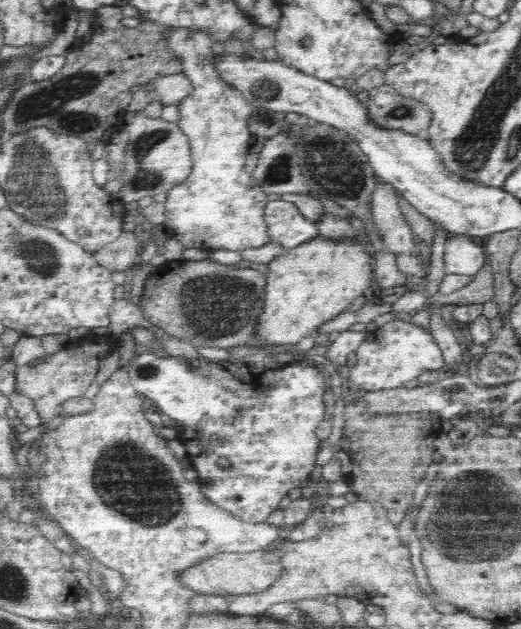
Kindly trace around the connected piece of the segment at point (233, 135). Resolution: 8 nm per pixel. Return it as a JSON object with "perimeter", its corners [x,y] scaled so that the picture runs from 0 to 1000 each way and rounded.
{"perimeter":[[[336,46],[317,59],[326,84],[345,92],[349,116],[370,135],[367,151],[361,151],[345,165],[345,189],[338,192],[345,207],[365,224],[370,266],[365,280],[321,305],[315,358],[321,362],[321,380],[338,380],[357,394],[378,394],[390,399],[434,396],[445,399],[499,394],[520,386],[505,332],[516,321],[514,310],[503,304],[495,289],[488,289],[480,277],[468,272],[472,246],[482,237],[480,203],[476,189],[491,176],[480,169],[449,137],[434,132],[422,114],[411,108],[411,86],[407,83],[409,62],[382,49],[382,46]]]}

